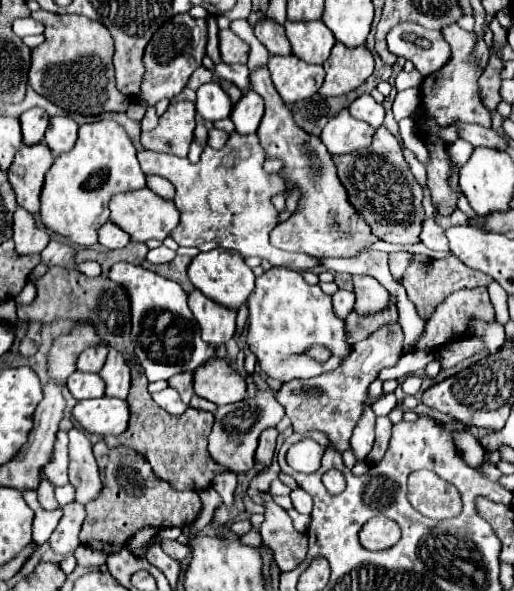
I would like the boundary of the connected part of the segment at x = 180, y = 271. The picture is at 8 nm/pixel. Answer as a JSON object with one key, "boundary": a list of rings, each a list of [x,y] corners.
{"boundary":[[[176,256],[172,262],[168,262],[168,264],[158,264],[158,266],[154,266],[154,264],[150,264],[150,262],[144,260],[144,262],[142,262],[142,268],[152,270],[152,272],[156,272],[156,274],[160,274],[160,276],[166,276],[166,278],[178,282],[186,292],[192,292],[194,286],[192,286],[192,282],[190,282],[188,274],[186,274],[186,268],[188,268],[190,260],[192,260],[192,258],[188,258],[188,256]]]}

